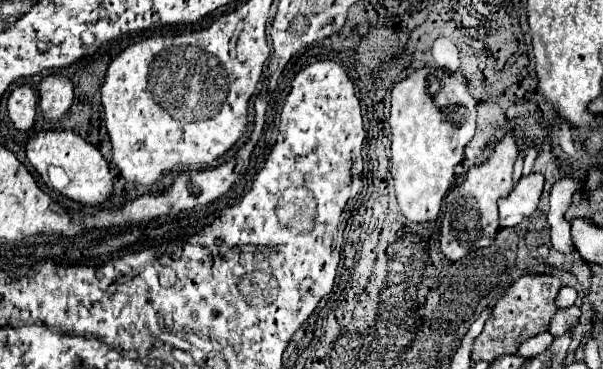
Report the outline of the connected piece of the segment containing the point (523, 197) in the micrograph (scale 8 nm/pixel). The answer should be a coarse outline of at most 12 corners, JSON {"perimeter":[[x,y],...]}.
{"perimeter":[[545,176],[519,180],[499,202],[501,228],[517,226],[537,210]]}

